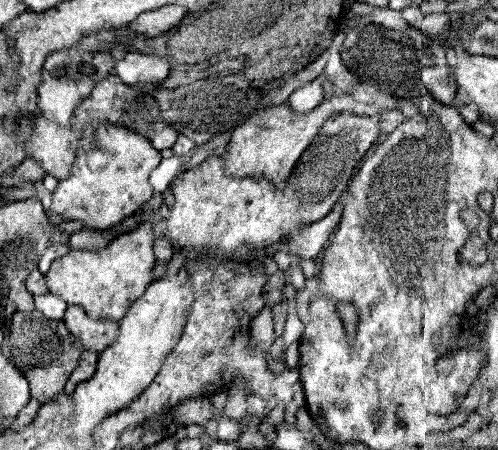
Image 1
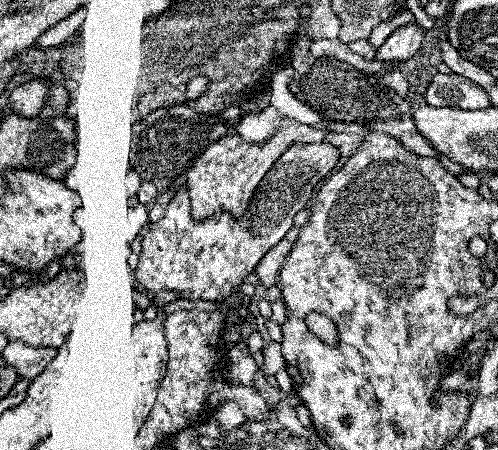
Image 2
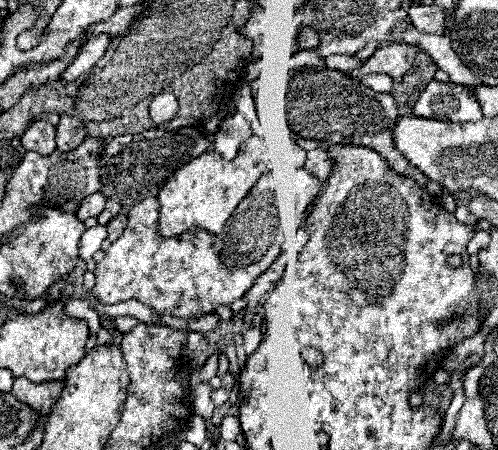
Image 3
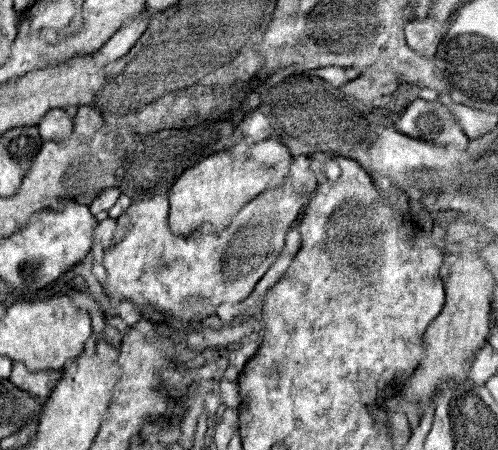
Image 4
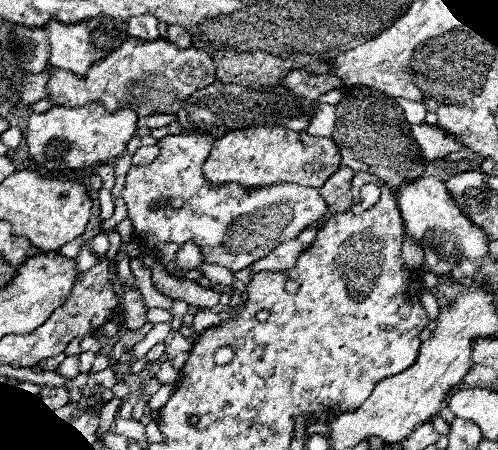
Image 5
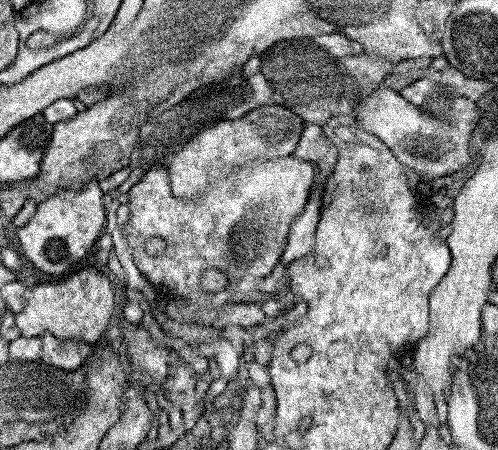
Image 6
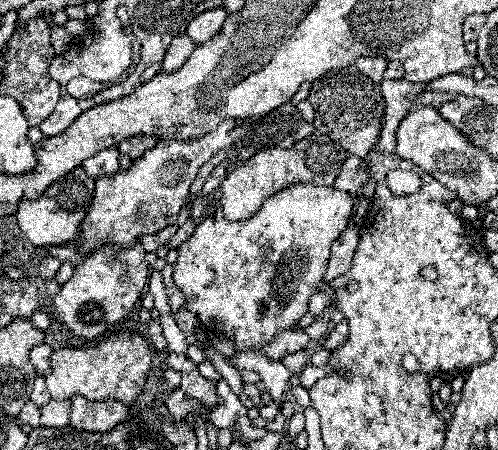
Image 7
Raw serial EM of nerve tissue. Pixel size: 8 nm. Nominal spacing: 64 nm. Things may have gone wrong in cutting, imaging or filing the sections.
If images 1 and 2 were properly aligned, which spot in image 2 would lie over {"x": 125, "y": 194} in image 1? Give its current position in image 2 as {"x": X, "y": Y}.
{"x": 51, "y": 235}

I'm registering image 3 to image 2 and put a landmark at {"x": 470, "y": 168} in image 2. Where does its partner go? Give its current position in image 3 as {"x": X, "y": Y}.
{"x": 450, "y": 184}

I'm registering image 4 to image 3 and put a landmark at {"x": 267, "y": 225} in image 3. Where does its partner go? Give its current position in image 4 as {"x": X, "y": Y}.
{"x": 268, "y": 232}

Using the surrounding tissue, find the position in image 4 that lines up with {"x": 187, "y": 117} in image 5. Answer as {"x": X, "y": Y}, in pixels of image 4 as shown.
{"x": 132, "y": 184}

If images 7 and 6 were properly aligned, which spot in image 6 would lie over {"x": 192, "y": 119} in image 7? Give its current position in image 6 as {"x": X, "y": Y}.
{"x": 145, "y": 65}

